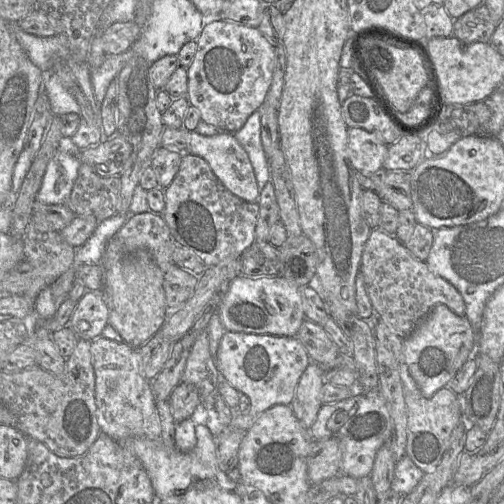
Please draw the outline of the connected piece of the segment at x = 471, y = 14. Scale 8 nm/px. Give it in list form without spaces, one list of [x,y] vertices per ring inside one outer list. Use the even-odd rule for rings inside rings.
[[[483,2],[460,18],[454,19],[453,36],[466,44],[488,43],[498,24],[499,22],[491,18],[489,9]]]

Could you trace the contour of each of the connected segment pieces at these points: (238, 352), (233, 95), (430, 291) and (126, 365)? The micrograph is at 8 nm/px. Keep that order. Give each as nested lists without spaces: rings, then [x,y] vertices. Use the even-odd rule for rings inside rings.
[[[225,331],[218,346],[215,358],[216,367],[220,375],[225,378],[231,386],[240,393],[247,395],[251,401],[251,407],[246,412],[238,412],[238,406],[237,408],[233,408],[233,418],[225,428],[230,427],[231,429],[247,430],[252,426],[257,417],[268,408],[277,404],[291,406],[298,381],[311,361],[305,347],[295,336]]]
[[[226,20],[210,22],[203,27],[194,59],[186,68],[189,104],[199,111],[202,121],[234,134],[265,101],[275,64],[275,46],[257,28]]]
[[[372,229],[363,250],[360,272],[371,300],[374,314],[402,339],[409,336],[419,322],[437,304],[444,304],[455,314],[466,316],[466,306],[459,291],[446,279],[434,274],[425,261],[419,260],[386,231]]]
[[[100,335],[90,341],[90,353],[95,374],[96,414],[101,431],[117,441],[132,437],[160,439],[156,400],[151,381],[142,375],[138,349],[124,341]]]

